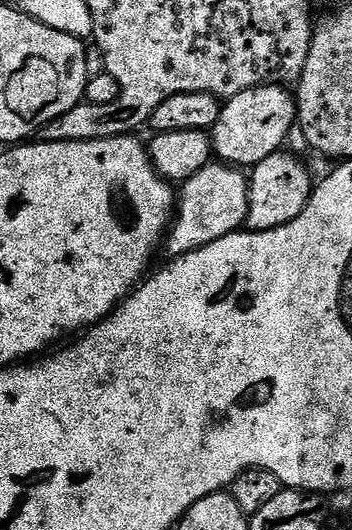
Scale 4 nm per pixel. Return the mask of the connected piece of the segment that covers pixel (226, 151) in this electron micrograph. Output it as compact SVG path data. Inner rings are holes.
M285 86L253 87L244 93L229 96L222 103L222 112L209 132L212 151L221 162L239 169L252 169L264 157L272 157L283 150L286 138L296 127L298 104Z

